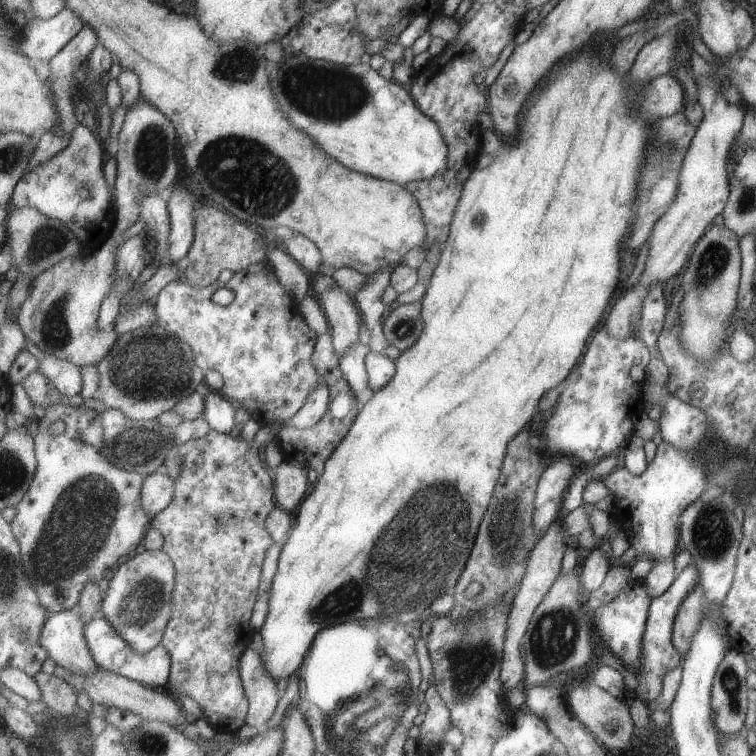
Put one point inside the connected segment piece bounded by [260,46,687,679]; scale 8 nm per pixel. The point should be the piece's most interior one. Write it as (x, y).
(508, 310)

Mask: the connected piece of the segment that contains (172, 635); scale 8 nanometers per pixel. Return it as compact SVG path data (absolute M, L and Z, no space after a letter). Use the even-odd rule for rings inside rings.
M261 428L251 444L239 435L213 430L206 438L192 439L179 446L178 453L183 457L184 464L182 474L175 480L177 497L166 510L155 516L153 522L153 526L164 533L164 549L174 559L179 572L177 590L173 594L173 618L163 640L173 656L171 685L175 692L187 693L202 704L207 721L218 733L235 734L246 726L251 711L241 662L256 636L252 616L260 598L264 560L275 543L267 520L280 506L277 502L276 475L267 465L263 452L271 441L277 442L277 438L269 428ZM218 520L224 520L224 526L220 526Z

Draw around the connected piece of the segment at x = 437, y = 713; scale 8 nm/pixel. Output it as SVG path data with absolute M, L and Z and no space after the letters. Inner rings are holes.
M433 681L426 692L426 701L429 710L421 725L422 734L418 741L424 751L434 752L440 742L445 743L444 734L454 727L453 714L438 690L437 684Z

